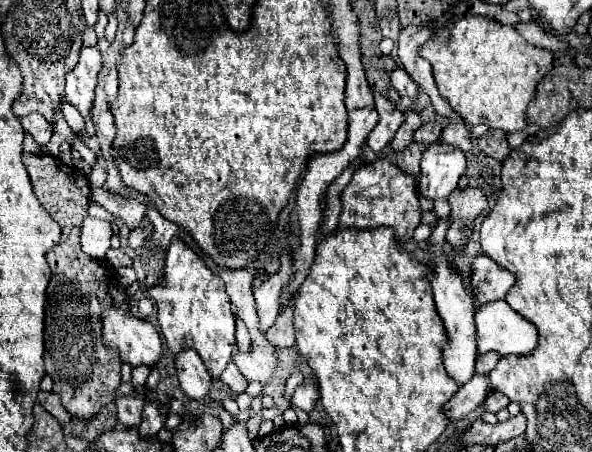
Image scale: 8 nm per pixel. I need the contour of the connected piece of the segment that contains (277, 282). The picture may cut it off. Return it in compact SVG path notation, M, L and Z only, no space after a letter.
M284 250L280 270L276 274L272 274L270 280L264 282L260 288L254 288L254 300L258 306L258 320L260 320L258 326L262 332L266 332L274 324L274 320L278 316L280 292L290 282L290 276L292 276L292 264L290 264L290 256Z

